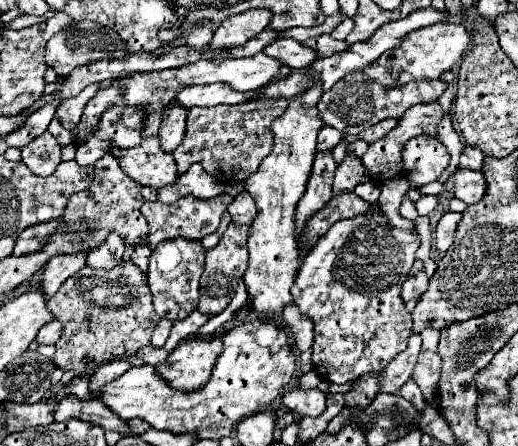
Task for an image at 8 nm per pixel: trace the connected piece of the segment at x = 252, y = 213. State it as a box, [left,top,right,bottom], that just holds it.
[197,191,257,317]

